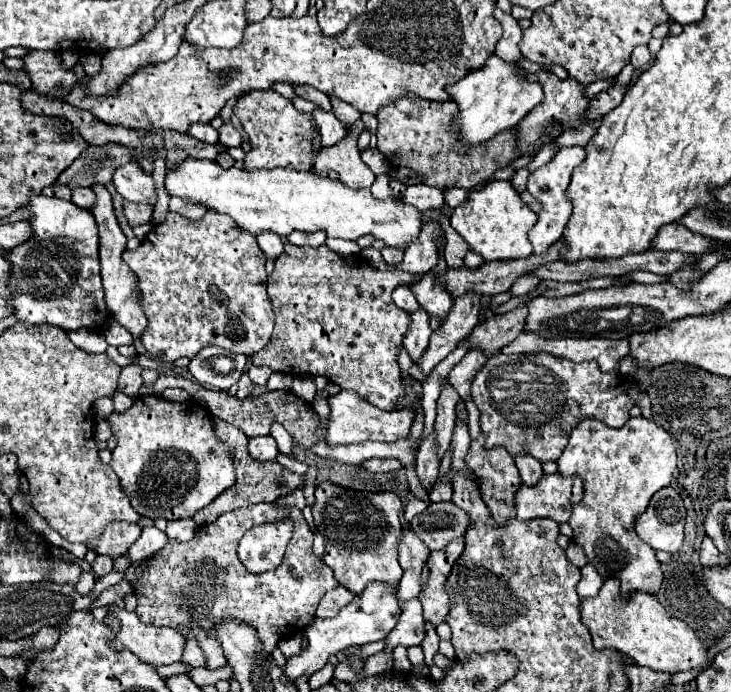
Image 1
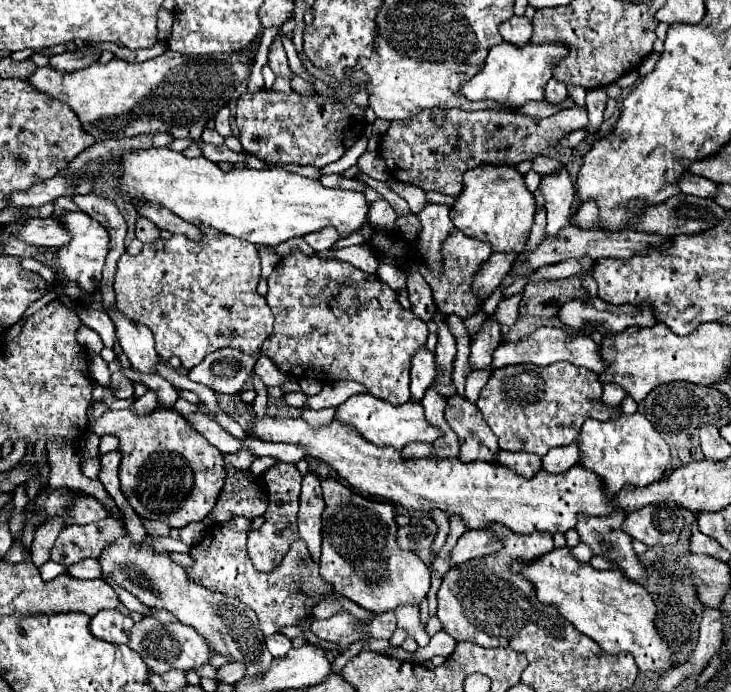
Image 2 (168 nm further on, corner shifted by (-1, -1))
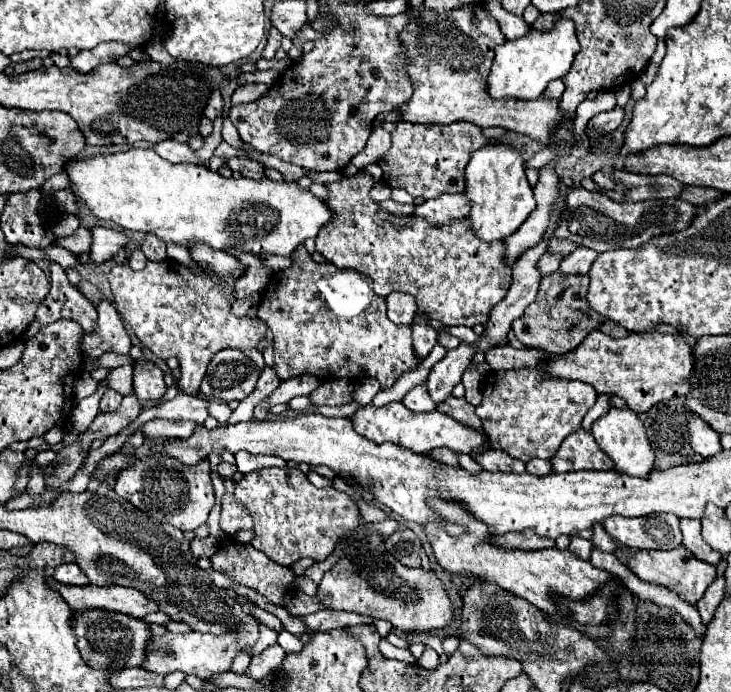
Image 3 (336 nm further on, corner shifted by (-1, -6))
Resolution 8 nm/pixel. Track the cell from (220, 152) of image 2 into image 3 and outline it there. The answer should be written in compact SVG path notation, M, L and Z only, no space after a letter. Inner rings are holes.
M232 157L232 159L228 159L226 161L226 165L232 169L232 171L236 171L236 173L240 173L242 177L248 177L248 179L264 179L266 175L264 175L264 167L258 163L258 161L254 161L254 159L244 159L244 157Z

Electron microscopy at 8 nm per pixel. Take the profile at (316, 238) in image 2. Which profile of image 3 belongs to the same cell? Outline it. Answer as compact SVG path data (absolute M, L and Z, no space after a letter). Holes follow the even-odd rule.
M358 171L352 177L342 177L336 183L328 183L328 195L324 203L336 213L326 225L320 227L316 235L316 251L336 267L356 269L368 275L374 283L374 293L380 297L388 297L394 291L404 291L414 295L418 311L430 319L440 321L442 325L486 325L488 315L496 303L500 303L510 287L512 271L506 265L504 241L486 243L472 233L472 225L468 217L450 221L446 225L432 225L422 217L396 217L386 213L378 203L372 201L370 189L374 187L374 179L368 171Z

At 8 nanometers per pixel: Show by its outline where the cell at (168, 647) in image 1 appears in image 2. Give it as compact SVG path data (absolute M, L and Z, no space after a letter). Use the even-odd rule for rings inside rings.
M144 616L140 622L136 622L132 626L128 646L132 650L136 650L142 656L142 660L146 662L146 666L150 670L154 670L156 674L166 674L172 668L190 670L194 666L208 664L208 658L214 654L212 648L204 642L204 638L196 630L192 630L190 626L180 624L180 622L176 622L176 624L160 624L152 616Z

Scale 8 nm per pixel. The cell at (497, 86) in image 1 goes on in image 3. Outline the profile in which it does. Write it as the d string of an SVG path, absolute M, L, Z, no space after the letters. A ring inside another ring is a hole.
M558 19L550 31L538 31L530 27L528 35L498 45L492 71L488 77L488 93L492 97L516 97L536 99L544 93L546 85L558 77L564 77L572 67L574 55L580 51L576 39L576 25L570 19Z

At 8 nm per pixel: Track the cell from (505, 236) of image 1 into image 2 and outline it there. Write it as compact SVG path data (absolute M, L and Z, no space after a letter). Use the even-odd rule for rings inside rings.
M480 166L480 170L468 170L468 174L464 174L464 190L450 210L450 218L460 232L476 240L490 242L492 250L502 254L522 254L526 250L534 214L534 194L528 192L522 174L518 174L512 166L502 166L500 170L496 170L496 166Z

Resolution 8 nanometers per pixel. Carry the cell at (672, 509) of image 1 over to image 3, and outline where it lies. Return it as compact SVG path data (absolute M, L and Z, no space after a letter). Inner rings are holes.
M672 513L634 519L612 515L602 525L612 539L634 549L672 549L682 543L678 517Z

